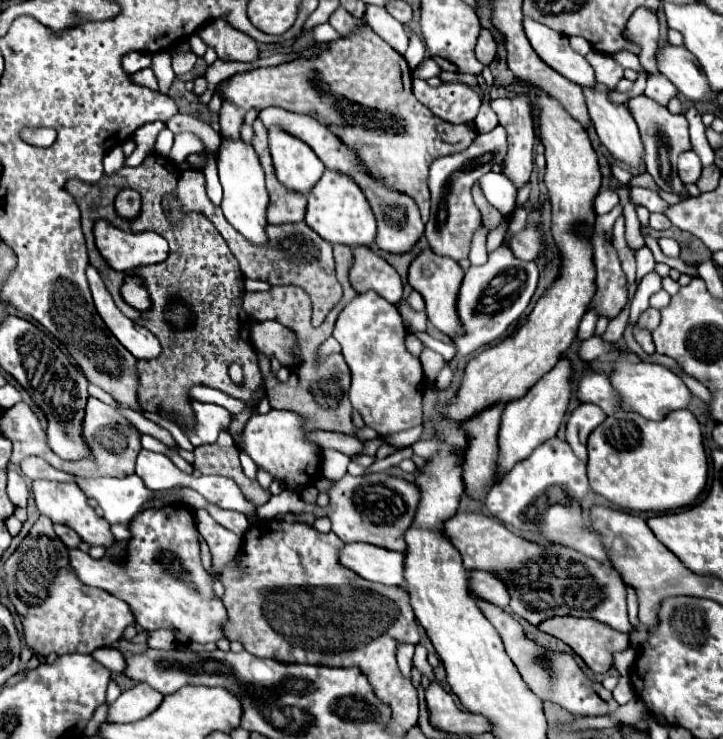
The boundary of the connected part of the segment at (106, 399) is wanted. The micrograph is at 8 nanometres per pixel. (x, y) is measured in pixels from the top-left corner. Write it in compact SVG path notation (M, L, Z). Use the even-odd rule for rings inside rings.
M93 384L88 385L88 394L114 408L123 408L123 406L119 405L119 403L117 403L108 393L105 393L105 391L103 391L101 388Z

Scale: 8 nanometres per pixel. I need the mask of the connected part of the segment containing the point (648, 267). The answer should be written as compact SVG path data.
M643 246L636 252L636 282L639 283L643 276L652 272L656 262L651 250L647 246Z

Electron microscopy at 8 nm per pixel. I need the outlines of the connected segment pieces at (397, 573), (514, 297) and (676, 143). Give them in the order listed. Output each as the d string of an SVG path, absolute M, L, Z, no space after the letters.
M349 543L339 555L341 565L355 571L367 581L377 581L383 585L403 585L405 583L405 553L381 549L369 543Z
M499 247L489 255L489 261L481 267L469 267L465 271L457 311L465 325L465 335L455 339L455 345L461 355L471 355L479 347L497 341L507 327L521 317L527 309L539 279L539 267L535 261L517 261L507 247Z
M645 93L631 97L627 101L627 107L641 131L641 139L645 145L645 161L647 161L647 169L653 175L653 179L659 183L659 187L663 191L675 191L675 193L687 193L687 189L683 187L679 175L677 175L677 157L679 153L691 149L689 143L689 125L683 113L671 113L665 105L659 105L657 101L653 101L651 97L647 97Z

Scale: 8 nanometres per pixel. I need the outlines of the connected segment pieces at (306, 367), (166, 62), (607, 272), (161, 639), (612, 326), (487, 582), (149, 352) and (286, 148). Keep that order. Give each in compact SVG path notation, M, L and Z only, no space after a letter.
M335 245L333 247L333 255L335 255L335 265L337 265L337 277L339 277L339 283L343 285L343 299L329 311L325 321L313 331L297 331L297 323L293 323L293 311L279 313L277 319L297 333L303 357L301 357L299 367L293 371L295 377L291 377L287 383L277 381L275 377L265 377L265 379L267 379L267 397L269 397L269 403L271 403L273 409L293 409L293 411L309 417L309 421L313 421L313 429L339 431L339 433L351 435L355 425L353 425L353 419L351 419L351 411L353 409L351 409L351 403L347 399L349 381L351 381L347 363L343 361L341 355L331 355L327 361L323 361L323 365L315 367L315 349L317 349L317 345L323 343L331 335L333 325L335 325L341 309L357 295L353 291L353 287L349 285L349 269L353 265L353 249L345 247L345 245Z
M155 53L153 55L151 69L159 81L159 91L168 93L171 83L173 83L173 69L171 69L171 55L169 53Z
M593 235L595 267L597 267L597 293L591 305L597 305L599 315L613 319L627 303L625 273L619 265L617 251L607 245L599 235Z
M159 629L149 632L147 644L153 649L171 650L175 648L175 637L167 629Z
M625 305L625 309L621 311L621 315L617 315L617 317L609 323L607 331L603 333L603 335L605 335L605 341L619 341L621 335L623 335L623 329L625 329L625 325L627 325L627 319L629 319L629 305Z
M473 571L471 579L469 579L469 589L471 589L471 593L475 593L477 597L483 597L489 603L501 605L503 609L509 609L509 591L507 591L507 585L495 573Z
M93 265L87 267L87 279L89 279L97 313L101 315L109 331L119 339L119 343L137 359L155 359L157 355L161 355L161 345L157 337L149 329L133 323L117 309L117 305L109 297L109 291L103 285L103 279L99 277L97 269L93 269Z
M269 129L269 151L277 181L289 191L309 193L325 173L325 167L321 165L321 159L315 157L313 149L285 131Z

